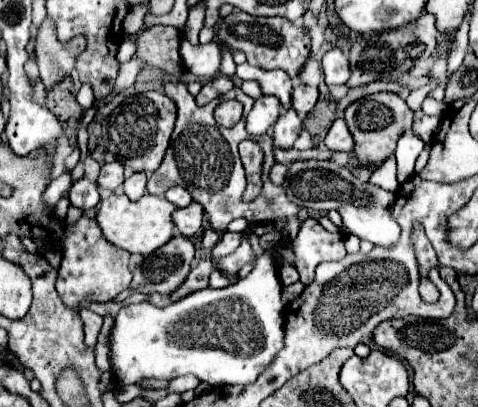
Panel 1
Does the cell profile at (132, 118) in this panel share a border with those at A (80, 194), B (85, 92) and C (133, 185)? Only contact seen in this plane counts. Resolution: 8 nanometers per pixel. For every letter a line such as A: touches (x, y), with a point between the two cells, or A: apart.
A: apart
B: apart
C: touches (139, 171)

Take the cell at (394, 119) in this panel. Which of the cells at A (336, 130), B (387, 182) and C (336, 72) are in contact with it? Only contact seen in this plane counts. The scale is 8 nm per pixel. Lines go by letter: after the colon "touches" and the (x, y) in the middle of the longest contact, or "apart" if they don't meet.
A: touches (349, 131)
B: touches (384, 160)
C: apart

